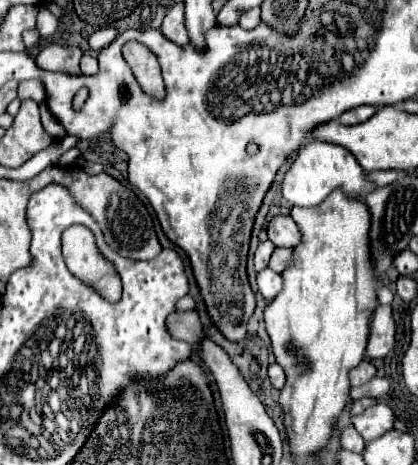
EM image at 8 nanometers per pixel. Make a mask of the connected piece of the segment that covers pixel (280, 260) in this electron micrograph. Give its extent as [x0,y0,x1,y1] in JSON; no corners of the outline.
[268,248,292,272]

